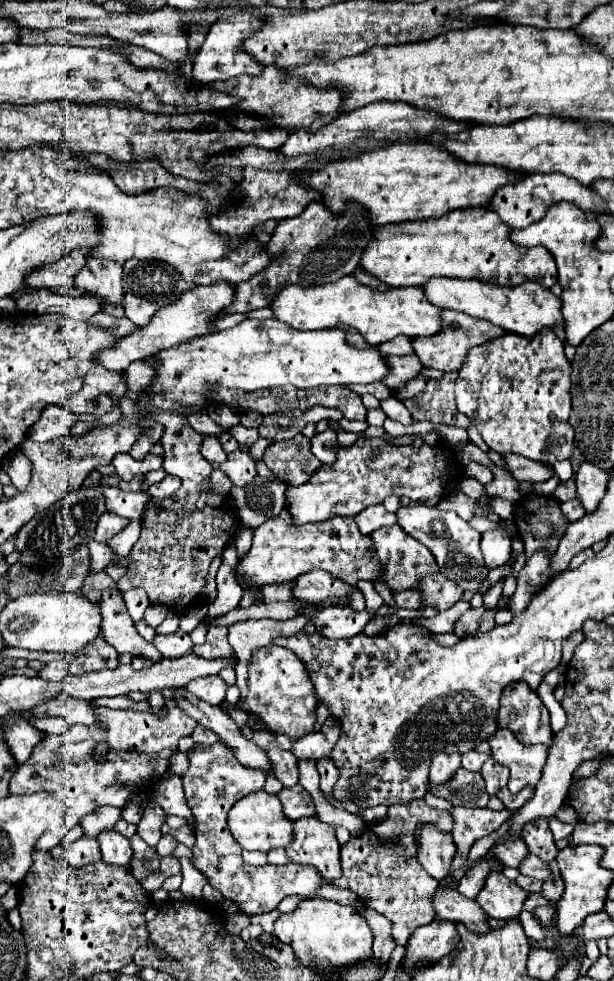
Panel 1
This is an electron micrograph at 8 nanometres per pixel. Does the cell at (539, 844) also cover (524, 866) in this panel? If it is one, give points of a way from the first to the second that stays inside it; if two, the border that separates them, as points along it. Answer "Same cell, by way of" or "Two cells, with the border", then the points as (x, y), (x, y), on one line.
Two cells, with the border (530, 852), (532, 854), (535, 854), (537, 857), (539, 857), (539, 859), (541, 859), (541, 861), (544, 861), (547, 864)

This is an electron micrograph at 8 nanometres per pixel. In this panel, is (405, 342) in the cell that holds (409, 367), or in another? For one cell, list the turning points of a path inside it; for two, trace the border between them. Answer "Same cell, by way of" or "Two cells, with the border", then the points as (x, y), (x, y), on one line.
Two cells, with the border (384, 356), (405, 356), (414, 354)

